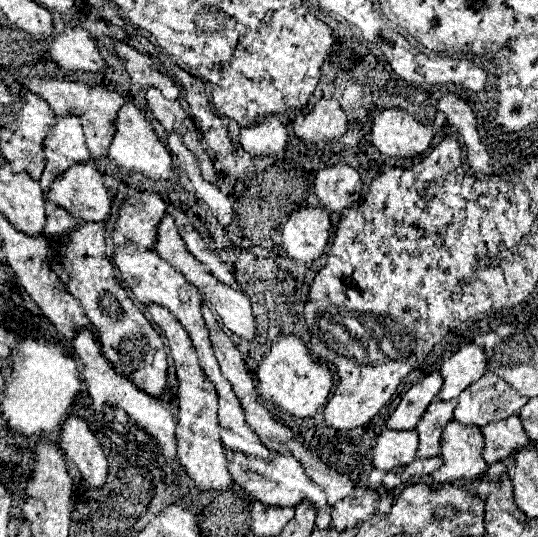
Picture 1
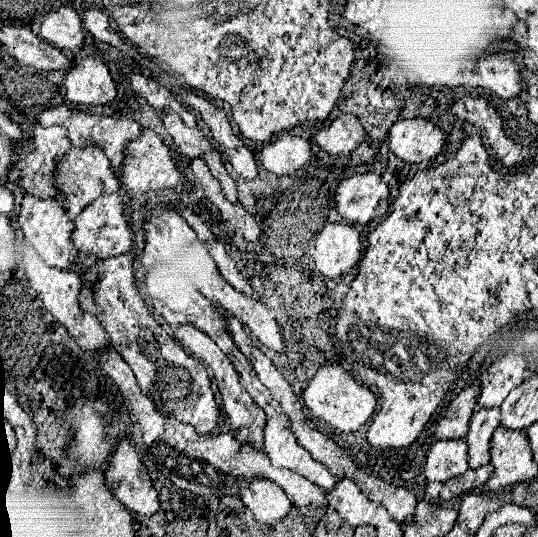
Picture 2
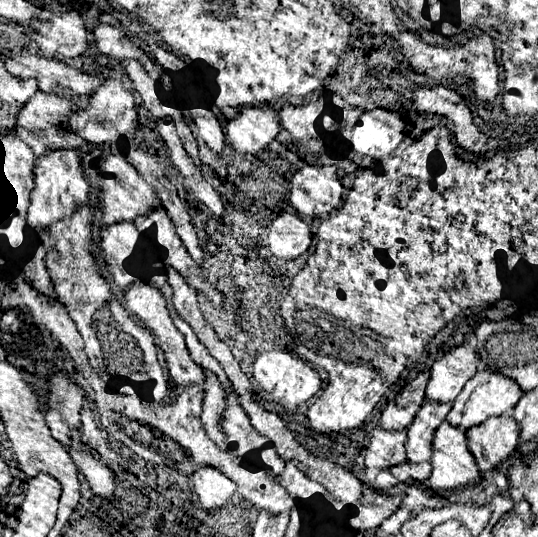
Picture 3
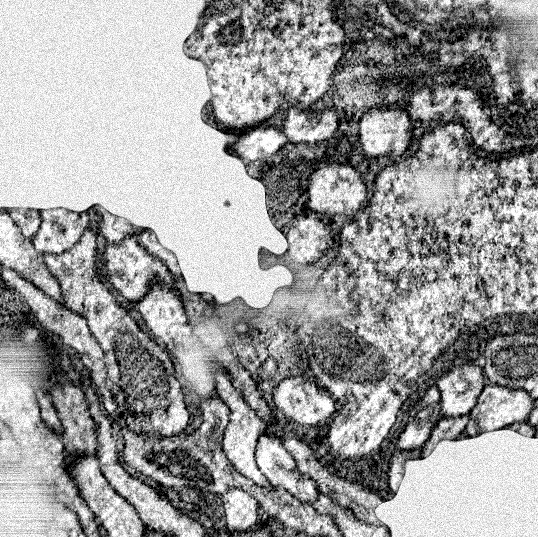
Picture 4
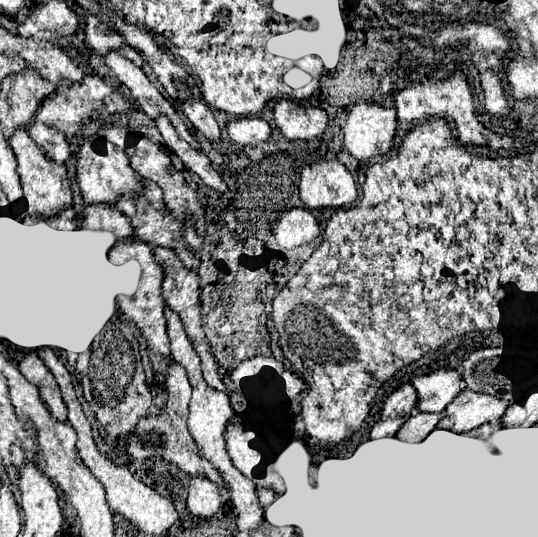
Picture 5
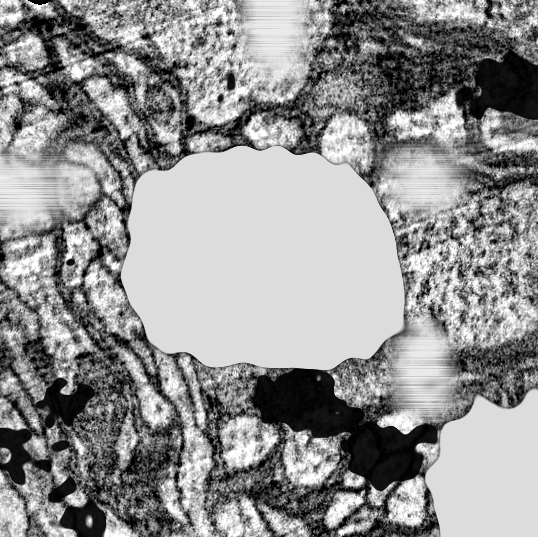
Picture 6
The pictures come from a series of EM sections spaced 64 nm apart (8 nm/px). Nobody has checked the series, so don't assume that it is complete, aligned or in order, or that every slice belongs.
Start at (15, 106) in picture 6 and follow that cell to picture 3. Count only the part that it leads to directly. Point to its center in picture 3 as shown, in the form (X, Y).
(42, 126)

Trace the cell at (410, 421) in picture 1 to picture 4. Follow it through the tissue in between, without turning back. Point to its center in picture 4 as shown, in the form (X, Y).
(423, 418)

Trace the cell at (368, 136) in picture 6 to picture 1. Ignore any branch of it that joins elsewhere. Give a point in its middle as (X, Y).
(398, 135)

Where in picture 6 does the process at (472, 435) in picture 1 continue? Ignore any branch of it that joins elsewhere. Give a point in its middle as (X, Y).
(407, 507)

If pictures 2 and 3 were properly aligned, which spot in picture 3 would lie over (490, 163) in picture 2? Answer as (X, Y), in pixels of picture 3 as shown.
(454, 158)

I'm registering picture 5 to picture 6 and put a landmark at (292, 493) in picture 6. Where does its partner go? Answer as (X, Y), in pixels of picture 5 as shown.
(316, 448)

